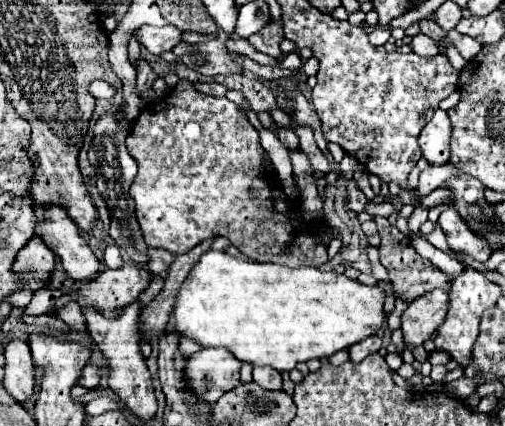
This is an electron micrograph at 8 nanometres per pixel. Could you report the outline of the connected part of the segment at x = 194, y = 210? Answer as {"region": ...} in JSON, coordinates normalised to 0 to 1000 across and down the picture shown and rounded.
{"region":[[[354,190],[327,232],[279,261],[279,270],[263,284],[251,340],[259,369],[275,387],[275,406],[259,434],[259,462],[267,467],[271,519],[295,580],[323,580],[350,599],[370,594],[422,552],[442,552],[501,613],[541,613],[568,627],[628,627],[651,613],[648,570],[659,556],[671,556],[671,547],[651,538],[651,552],[640,552],[640,538],[620,538],[616,552],[616,538],[592,509],[592,472],[580,472],[576,486],[576,477],[564,472],[560,448],[549,439],[545,453],[545,444],[529,430],[513,312],[473,246],[450,237],[446,228],[402,223],[382,204],[382,195]]]}

